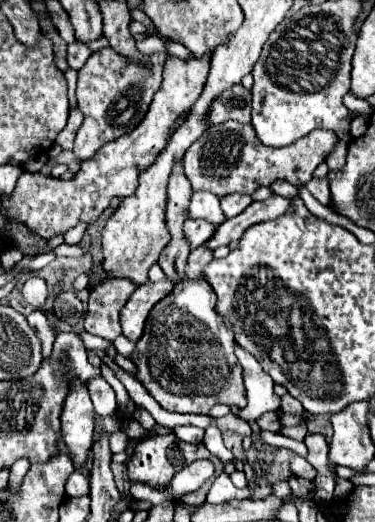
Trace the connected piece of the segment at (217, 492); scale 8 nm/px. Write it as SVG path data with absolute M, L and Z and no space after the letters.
M223 472L213 482L208 492L206 502L211 504L221 504L233 499L248 499L250 496L251 492L249 487L245 487L243 489L236 488L233 485L230 476Z

